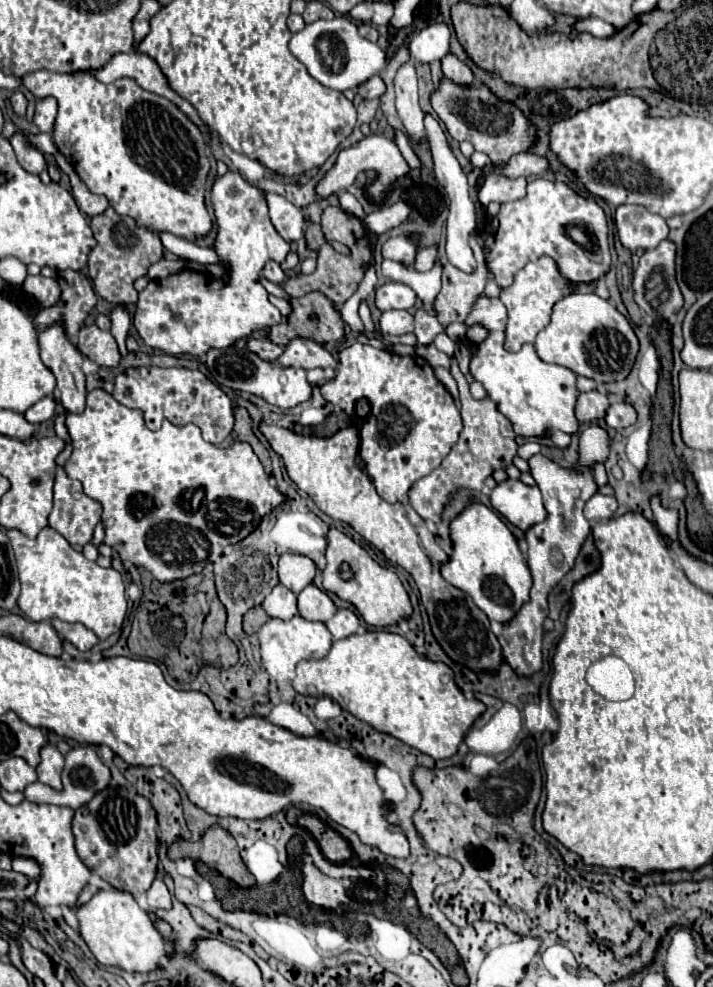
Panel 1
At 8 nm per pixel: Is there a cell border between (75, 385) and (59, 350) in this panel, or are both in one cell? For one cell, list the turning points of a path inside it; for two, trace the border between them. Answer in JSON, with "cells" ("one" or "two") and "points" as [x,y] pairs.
{"cells":"one","points":[[56,371]]}

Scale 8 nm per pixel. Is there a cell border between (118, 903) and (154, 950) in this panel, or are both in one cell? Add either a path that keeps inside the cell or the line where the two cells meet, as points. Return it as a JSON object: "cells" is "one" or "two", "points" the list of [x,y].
{"cells":"one","points":[[130,928]]}

